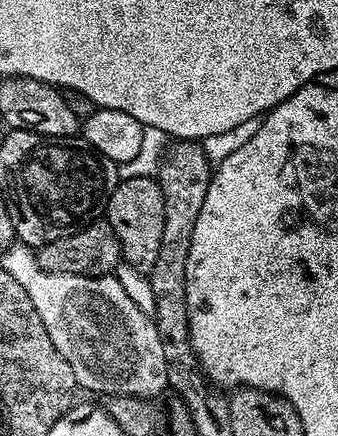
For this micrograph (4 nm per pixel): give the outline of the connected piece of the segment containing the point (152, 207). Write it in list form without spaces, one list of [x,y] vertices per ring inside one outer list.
[[[150,177],[125,178],[117,182],[106,207],[106,220],[110,228],[114,228],[121,259],[148,275],[154,268],[158,247],[162,244],[162,224],[166,224],[166,208],[159,181]]]

